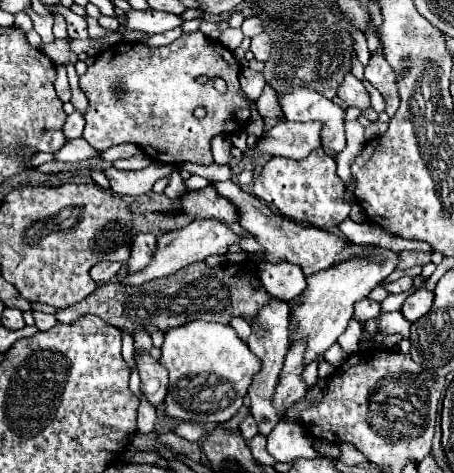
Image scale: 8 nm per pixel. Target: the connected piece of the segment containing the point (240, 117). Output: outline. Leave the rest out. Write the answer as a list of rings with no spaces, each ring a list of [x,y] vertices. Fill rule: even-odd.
[[[202,31],[184,33],[172,45],[164,45],[158,49],[150,49],[148,45],[142,43],[120,41],[98,53],[94,65],[88,67],[88,71],[80,77],[80,87],[88,97],[88,109],[84,111],[86,119],[84,139],[98,151],[106,151],[120,143],[134,143],[156,163],[180,165],[184,161],[192,161],[200,165],[212,165],[214,161],[210,153],[210,139],[220,133],[238,131],[244,125],[248,125],[250,119],[248,101],[238,95],[240,89],[238,73],[240,73],[240,63],[234,57],[234,53],[228,51],[220,41],[202,35]],[[200,75],[206,75],[210,81],[204,85],[198,83]],[[216,77],[222,77],[226,81],[226,93],[216,91],[212,83],[212,79]],[[116,83],[124,83],[126,87],[126,95],[122,99],[114,95],[112,87]],[[200,105],[206,109],[204,119],[194,117],[194,109]]]

